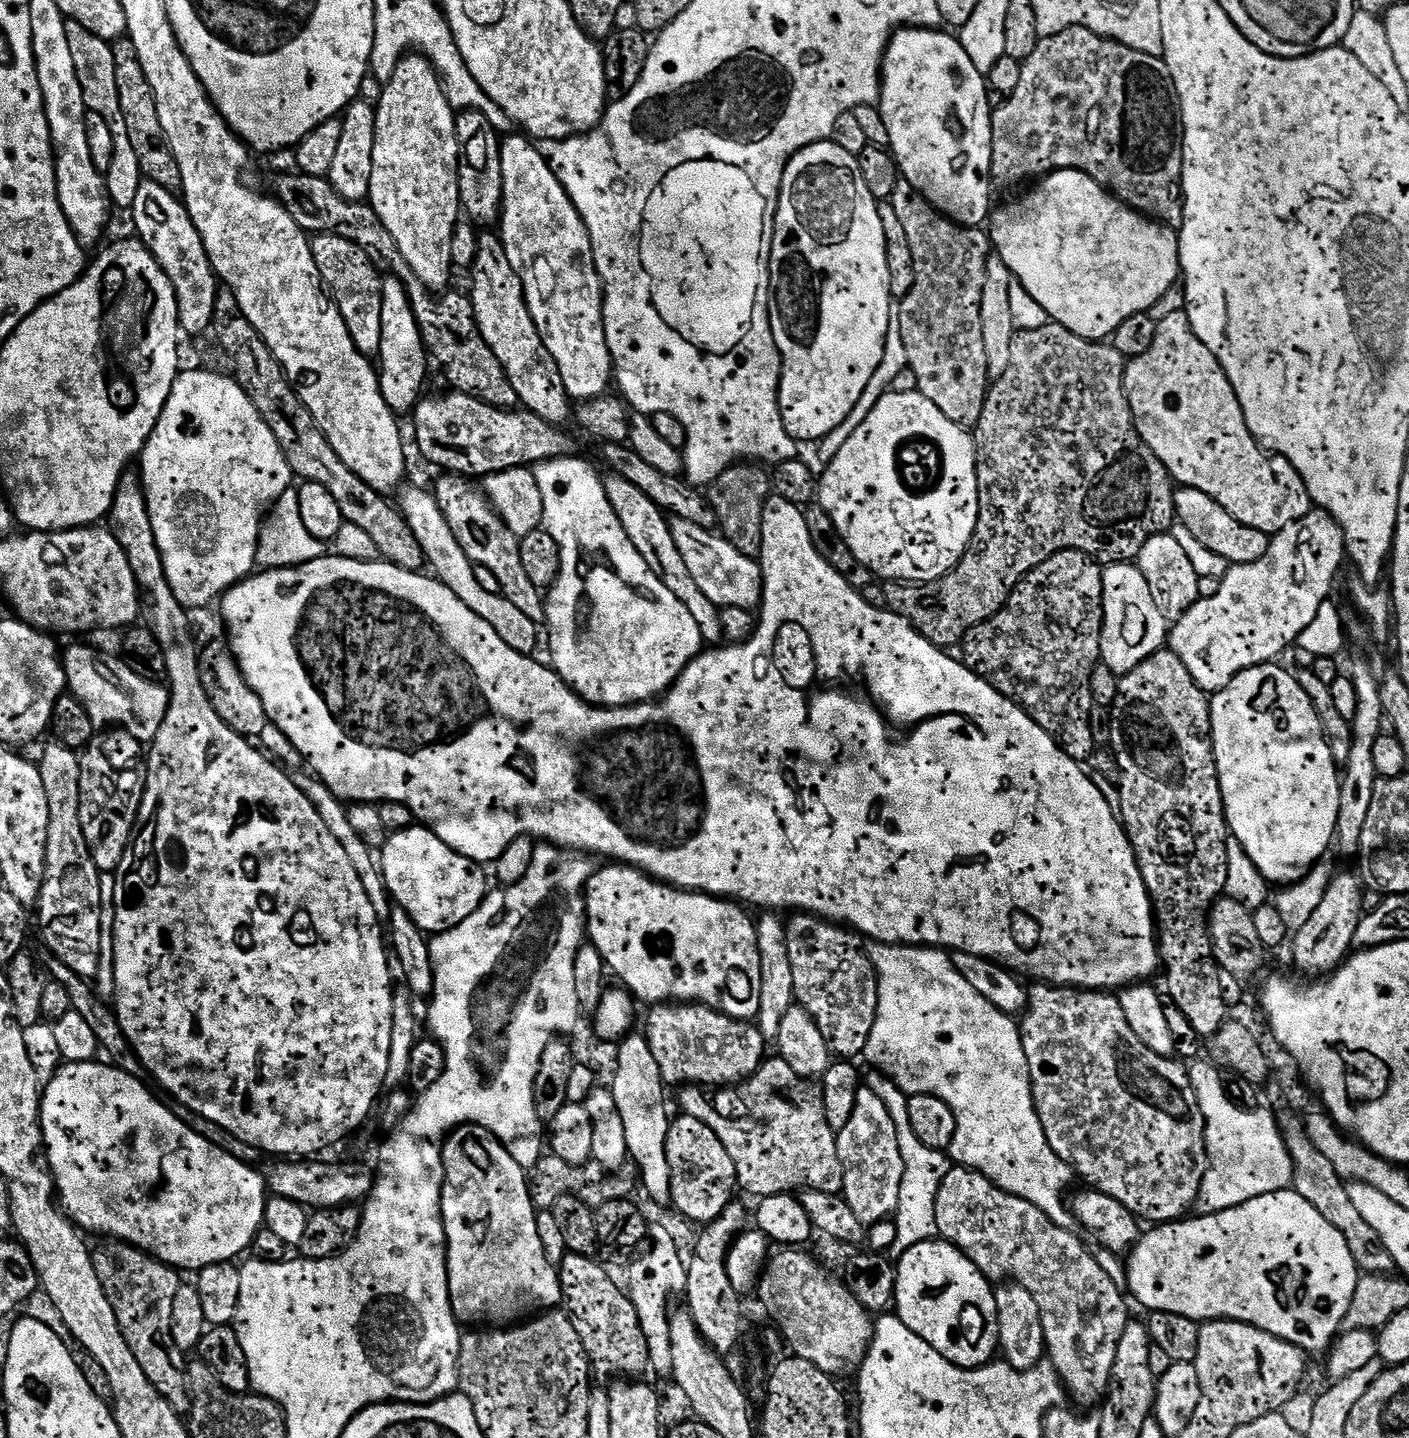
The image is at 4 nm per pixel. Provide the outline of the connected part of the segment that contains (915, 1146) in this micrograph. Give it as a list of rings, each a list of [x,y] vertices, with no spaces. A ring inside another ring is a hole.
[[[875,1070],[869,1071],[869,1073],[869,1076],[868,1073],[866,1076],[866,1086],[870,1090],[874,1090],[874,1094],[878,1094],[878,1098],[882,1098],[882,1102],[886,1102],[886,1110],[890,1110],[890,1118],[894,1118],[894,1126],[898,1130],[899,1149],[902,1151],[902,1162],[904,1163],[902,1189],[897,1208],[897,1236],[888,1251],[893,1259],[899,1260],[907,1250],[926,1240],[935,1239],[939,1235],[936,1224],[937,1194],[952,1164],[944,1152],[925,1146],[914,1134],[914,1126],[910,1123],[908,1093],[903,1092],[884,1073]]]

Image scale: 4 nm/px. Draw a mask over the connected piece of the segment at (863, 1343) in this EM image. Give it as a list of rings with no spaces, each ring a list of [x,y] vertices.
[[[780,1250],[780,1253],[773,1255],[767,1261],[766,1267],[760,1277],[758,1285],[758,1297],[760,1296],[760,1304],[768,1311],[768,1316],[773,1320],[775,1327],[778,1329],[781,1336],[784,1337],[784,1343],[795,1355],[800,1356],[806,1362],[814,1362],[814,1366],[818,1366],[818,1370],[827,1372],[829,1376],[839,1377],[839,1372],[855,1373],[863,1364],[864,1359],[868,1356],[868,1348],[872,1345],[872,1338],[874,1335],[874,1316],[873,1313],[868,1312],[862,1306],[862,1302],[858,1302],[858,1298],[849,1290],[847,1283],[843,1279],[835,1280],[818,1261],[812,1256],[807,1256],[804,1250]]]

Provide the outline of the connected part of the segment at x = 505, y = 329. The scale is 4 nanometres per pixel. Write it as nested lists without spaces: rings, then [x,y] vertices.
[[[495,231],[480,232],[478,258],[470,269],[470,275],[470,295],[479,329],[506,370],[520,404],[527,411],[538,414],[548,424],[567,425],[566,422],[571,421],[574,412],[571,397],[562,382],[557,363],[546,348],[533,315],[530,314],[521,276],[514,270],[510,258],[506,258],[504,244]]]

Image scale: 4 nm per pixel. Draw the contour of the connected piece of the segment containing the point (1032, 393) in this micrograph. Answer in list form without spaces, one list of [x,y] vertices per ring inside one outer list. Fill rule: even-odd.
[[[1049,322],[1040,329],[1026,329],[1015,333],[1013,346],[1010,349],[1010,364],[1003,371],[1001,377],[991,381],[988,397],[982,406],[982,418],[976,423],[974,429],[980,513],[978,514],[978,526],[970,538],[963,558],[945,576],[932,580],[928,584],[907,582],[884,584],[888,608],[898,613],[906,622],[910,622],[914,631],[925,636],[931,644],[945,650],[952,650],[955,644],[957,647],[963,641],[965,634],[974,630],[974,626],[994,618],[994,614],[998,614],[998,610],[1002,610],[1002,606],[1006,606],[1006,602],[1018,586],[1018,582],[1022,582],[1022,578],[1026,574],[1030,574],[1030,570],[1034,570],[1042,562],[1046,562],[1046,558],[1050,558],[1055,552],[1064,552],[1068,548],[1073,548],[1079,552],[1085,552],[1104,566],[1126,564],[1139,557],[1142,546],[1150,538],[1167,533],[1171,529],[1176,520],[1174,481],[1169,476],[1166,466],[1162,466],[1162,462],[1154,454],[1154,450],[1150,450],[1150,446],[1146,446],[1146,442],[1142,442],[1142,438],[1138,434],[1128,399],[1124,393],[1125,363],[1126,356],[1120,353],[1112,342],[1087,340],[1066,330],[1061,324]]]

